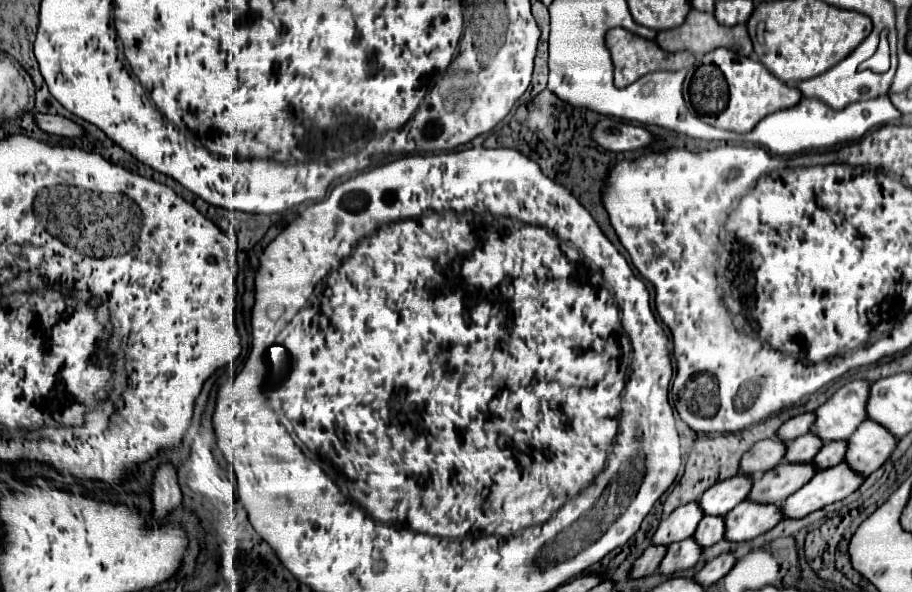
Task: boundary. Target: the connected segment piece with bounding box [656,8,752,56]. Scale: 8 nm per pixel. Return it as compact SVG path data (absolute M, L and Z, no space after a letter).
M696 8L690 10L690 14L684 20L684 24L678 26L676 30L658 32L656 44L658 46L662 44L662 50L666 50L666 52L682 52L682 50L686 50L686 52L692 52L692 54L706 54L706 52L716 50L716 48L728 48L732 52L740 52L742 56L752 54L752 40L748 36L746 26L732 26L732 28L720 26L712 14L698 12Z

